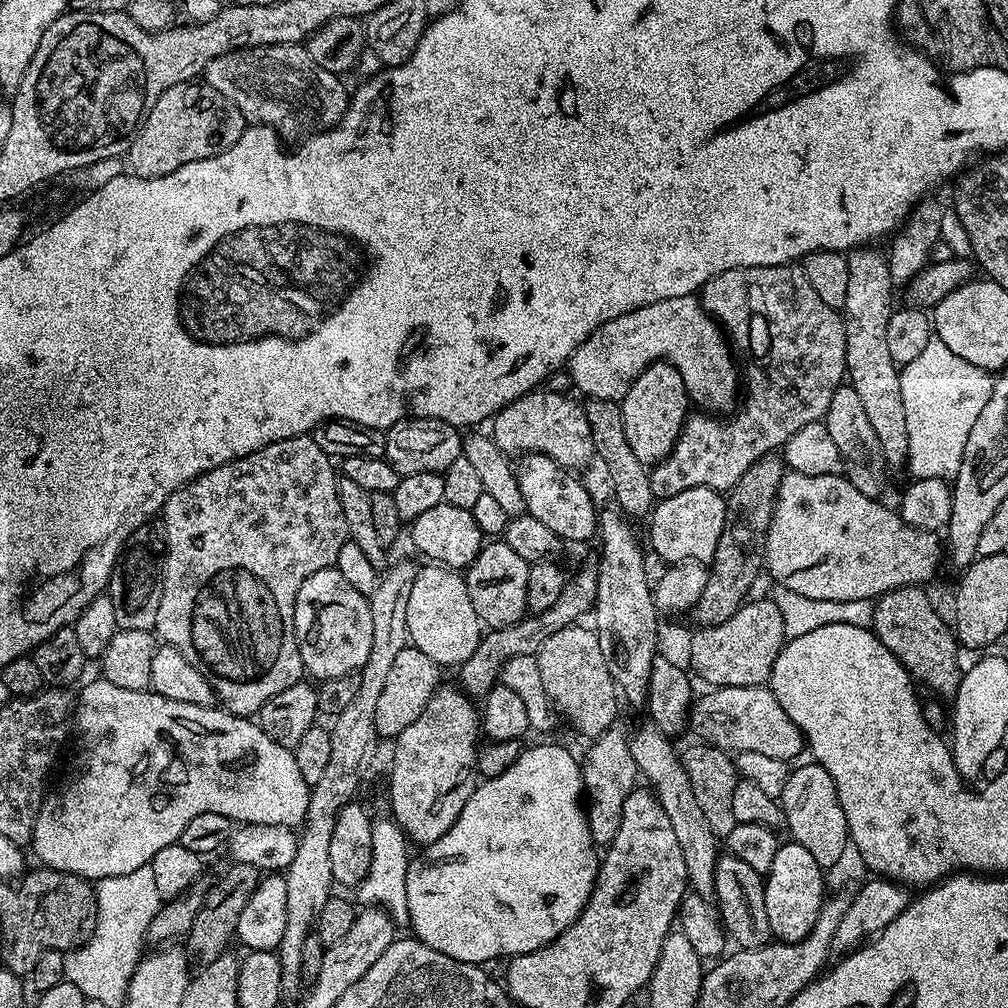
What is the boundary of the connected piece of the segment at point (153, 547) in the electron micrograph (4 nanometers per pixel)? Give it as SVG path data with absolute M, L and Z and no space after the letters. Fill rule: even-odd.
M151 523L143 524L124 544L119 558L108 579L106 594L114 602L117 629L146 630L152 632L158 618L158 602L162 598L162 570L164 569L164 537L152 529Z

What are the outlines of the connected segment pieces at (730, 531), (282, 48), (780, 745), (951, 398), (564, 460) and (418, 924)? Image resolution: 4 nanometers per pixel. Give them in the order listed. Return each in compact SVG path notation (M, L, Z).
M769 454L763 456L746 474L742 474L740 481L727 493L728 502L728 526L722 530L722 538L718 538L718 550L714 550L710 561L710 571L706 590L702 590L702 598L698 598L695 608L691 609L690 616L697 620L697 625L707 626L709 624L721 624L732 617L735 612L749 599L752 587L756 584L760 572L762 576L762 565L764 564L764 553L762 551L762 532L767 529L772 517L772 506L776 503L778 486L782 482L786 465L779 455Z
M267 44L251 50L239 52L227 52L214 62L210 62L202 73L203 79L218 94L222 94L244 115L249 125L261 128L273 128L277 135L287 140L317 136L332 128L344 117L348 109L350 99L349 89L344 89L344 84L339 75L330 70L322 70L314 58L310 58L307 47L304 44Z
M767 685L709 689L708 693L693 701L688 726L697 739L730 754L756 753L792 762L806 748L803 732L786 714Z
M933 338L914 362L903 365L900 380L909 434L907 471L912 471L911 475L918 480L955 477L966 450L966 438L970 438L978 414L990 402L993 377L966 362L966 358L958 358L950 346Z
M533 390L519 396L496 413L490 421L490 435L505 454L531 454L537 452L549 456L563 468L577 470L593 463L594 449L590 422L586 422L584 404L575 404L571 395L547 390Z
M536 744L533 748L525 747L519 758L514 762L514 766L510 766L510 770L504 770L502 774L497 776L487 777L483 782L477 783L474 794L470 794L470 798L466 802L466 806L462 806L462 814L458 814L458 818L454 822L454 826L450 826L450 830L446 830L446 834L442 834L442 838L438 838L438 842L427 845L423 849L424 852L421 856L413 855L411 857L408 873L406 874L406 902L408 903L408 924L410 929L412 928L411 935L415 939L420 940L426 946L430 946L434 950L438 950L442 954L446 954L450 958L454 958L458 962L463 964L479 964L481 966L487 965L487 960L496 960L499 956L503 958L511 958L514 956L521 956L527 952L533 952L538 950L542 946L546 946L550 942L554 942L564 933L569 926L580 916L580 911L588 904L588 899L592 893L592 889L596 886L596 870L598 867L598 845L592 841L592 835L590 834L590 826L588 825L588 814L585 805L582 803L582 797L584 796L584 774L582 771L582 764L579 759L576 760L563 748L560 744Z

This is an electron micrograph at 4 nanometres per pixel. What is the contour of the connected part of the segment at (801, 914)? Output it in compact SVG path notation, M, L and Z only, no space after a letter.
M795 842L781 843L778 854L770 862L770 870L764 876L766 894L766 918L770 918L770 930L777 941L793 944L818 922L818 910L826 899L826 872L814 862L814 854L806 846Z

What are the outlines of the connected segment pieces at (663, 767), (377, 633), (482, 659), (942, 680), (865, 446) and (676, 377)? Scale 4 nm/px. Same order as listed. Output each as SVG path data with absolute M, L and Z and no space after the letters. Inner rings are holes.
M645 722L636 733L628 736L630 754L634 754L637 773L649 780L647 783L654 786L656 798L659 800L662 810L666 810L666 818L670 818L670 826L674 835L678 838L678 846L682 846L682 859L686 861L686 874L688 875L688 887L697 896L711 897L715 893L714 870L716 862L722 855L721 845L714 830L706 822L701 808L694 795L694 789L690 787L690 778L686 778L686 770L681 753L671 739L665 736L661 728L651 722Z
M408 560L394 564L381 575L380 584L368 601L370 622L374 622L370 658L366 658L364 667L359 669L358 690L350 706L346 706L346 710L342 710L342 714L331 721L330 762L322 773L322 779L311 785L308 810L302 825L304 833L301 831L296 841L294 862L290 862L283 873L286 882L286 930L282 933L278 955L282 966L282 996L285 1001L301 995L302 946L306 946L306 938L315 929L316 920L322 914L322 906L326 906L326 902L334 895L334 881L330 870L330 834L334 834L338 814L355 797L352 795L359 790L360 783L364 780L364 771L371 766L372 759L376 756L378 737L374 726L374 710L378 707L378 698L382 695L384 683L398 653L410 644L406 606L418 568Z
M595 567L580 568L576 573L571 573L570 578L565 579L564 589L558 597L558 602L550 606L550 610L525 615L523 620L511 624L505 628L494 628L483 633L478 642L478 648L474 654L467 658L464 664L458 668L460 680L459 687L463 688L473 698L483 698L488 691L496 685L500 679L502 666L510 658L519 656L535 656L539 652L542 642L550 638L550 634L558 634L558 630L571 628L584 615L591 613L596 606L596 570Z
M907 584L877 596L873 603L873 618L870 627L873 634L882 642L882 646L886 646L886 650L890 650L890 654L894 654L894 658L898 658L898 662L902 662L902 666L909 676L915 678L919 683L921 680L930 691L937 692L940 696L952 698L955 697L960 685L962 675L960 655L962 655L962 649L957 641L955 631L950 627L949 621L947 624L936 613L931 598L924 591L925 589L919 584Z
M841 390L836 393L830 402L824 423L830 431L830 438L837 444L845 479L848 479L856 490L861 491L867 497L879 499L886 486L888 467L880 440L871 428L862 404L857 400L853 391Z
M664 360L638 374L636 381L628 387L624 399L619 401L619 406L622 410L622 426L626 426L626 442L630 442L630 450L634 450L638 462L645 466L658 464L667 458L690 415L690 401L682 374L678 374L678 370Z

